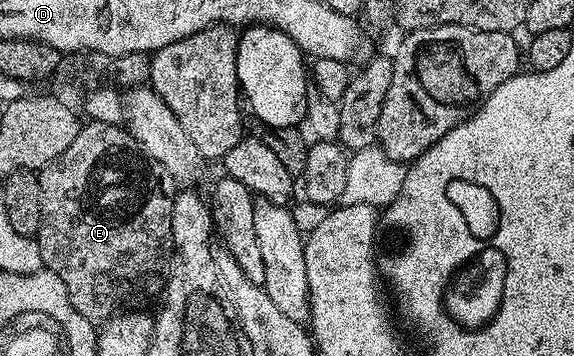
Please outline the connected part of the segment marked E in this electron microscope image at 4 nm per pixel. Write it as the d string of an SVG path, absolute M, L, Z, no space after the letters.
M90 121L79 128L64 155L38 173L40 183L40 227L36 234L42 264L56 274L72 299L72 307L84 319L105 323L123 312L134 311L149 297L157 298L172 264L172 207L176 182L160 163L148 157L122 125Z

